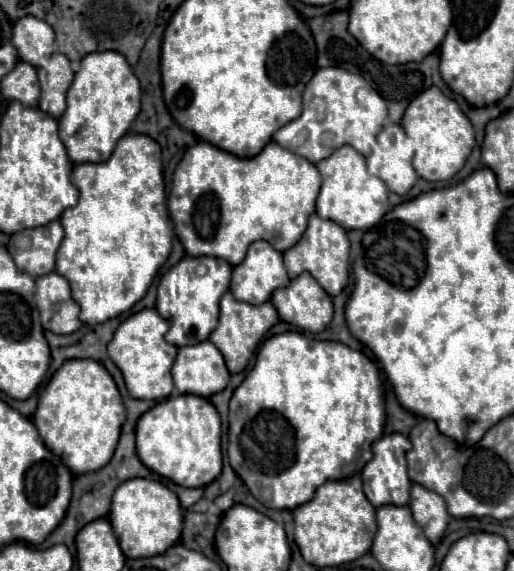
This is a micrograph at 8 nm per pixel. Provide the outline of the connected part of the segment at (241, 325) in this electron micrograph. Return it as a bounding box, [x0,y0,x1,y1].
[209,291,279,373]

